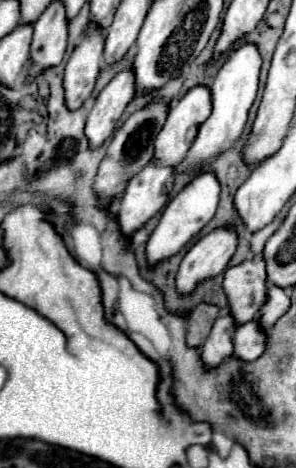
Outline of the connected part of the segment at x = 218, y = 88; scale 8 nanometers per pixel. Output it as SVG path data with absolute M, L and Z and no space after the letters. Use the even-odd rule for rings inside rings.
M245 44L237 50L229 52L227 62L221 66L217 72L213 84L211 84L211 116L199 126L197 138L187 152L185 160L175 168L175 172L197 172L203 164L213 162L221 152L229 150L235 140L241 136L245 122L247 122L247 112L257 96L257 84L259 84L259 70L261 70L261 56L259 50L253 44Z

